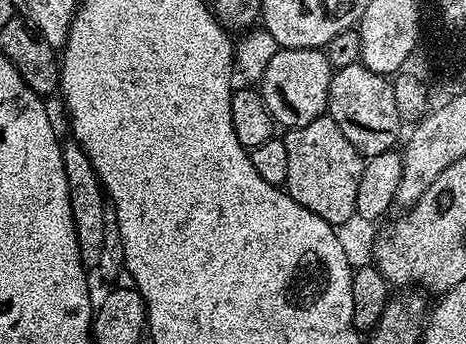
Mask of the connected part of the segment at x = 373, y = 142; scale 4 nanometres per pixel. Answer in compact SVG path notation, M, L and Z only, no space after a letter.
M348 65L334 72L329 81L327 115L339 123L339 131L366 158L394 148L403 129L399 111L395 107L395 91L388 76L371 71L366 65Z

